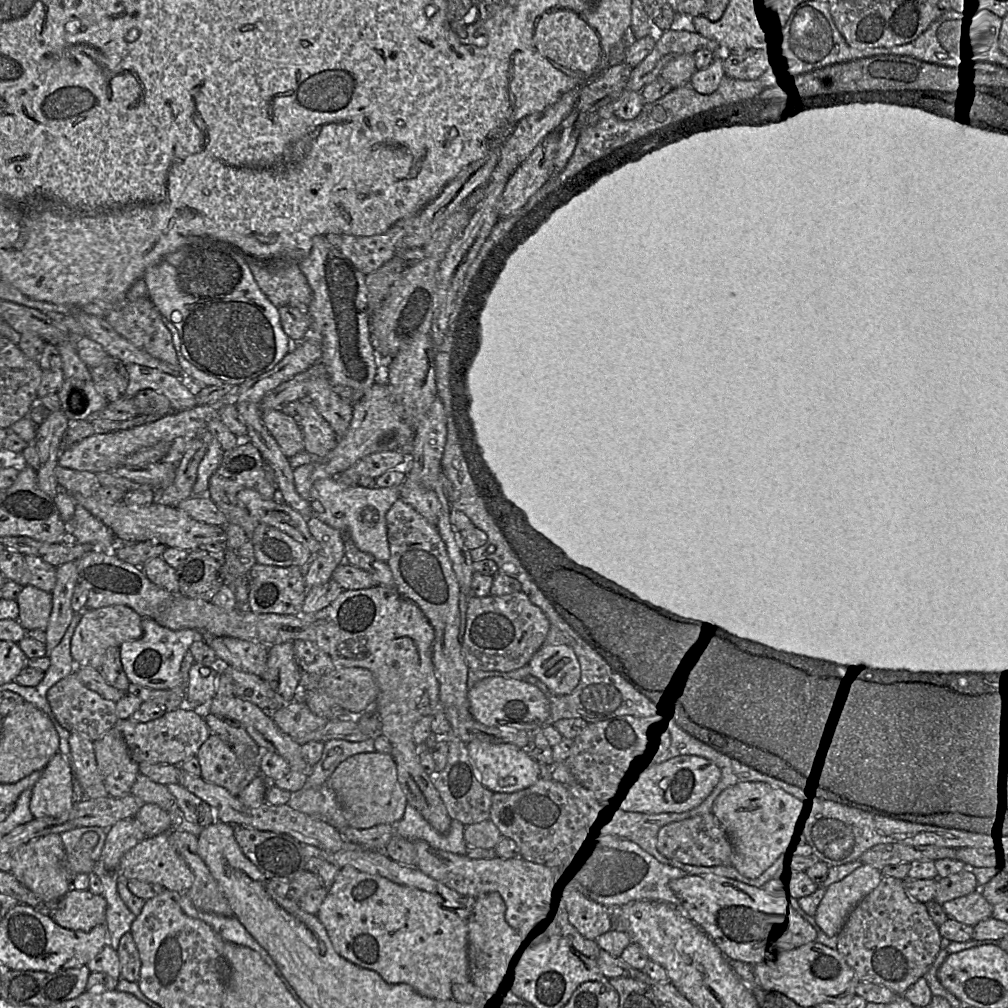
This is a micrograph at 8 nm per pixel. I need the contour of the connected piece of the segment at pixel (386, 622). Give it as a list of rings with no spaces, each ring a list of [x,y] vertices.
[[[378,584],[366,589],[344,590],[324,609],[315,613],[296,615],[242,612],[238,608],[237,610],[227,610],[216,606],[211,601],[174,594],[172,599],[168,601],[168,606],[156,616],[154,621],[171,630],[195,629],[205,635],[229,636],[266,645],[309,640],[327,653],[337,667],[369,670],[379,687],[379,694],[374,707],[381,719],[381,735],[391,743],[392,752],[390,755],[396,763],[398,780],[406,795],[408,805],[414,807],[441,834],[448,832],[452,819],[434,786],[433,777],[429,776],[420,765],[417,745],[413,739],[415,724],[422,718],[434,716],[441,710],[451,725],[453,735],[465,744],[480,740],[492,744],[512,744],[520,749],[528,749],[531,744],[531,732],[491,727],[479,723],[474,718],[469,721],[461,721],[455,711],[443,707],[439,698],[439,682],[432,662],[433,627],[421,609],[413,601],[401,595],[396,588],[386,588]]]

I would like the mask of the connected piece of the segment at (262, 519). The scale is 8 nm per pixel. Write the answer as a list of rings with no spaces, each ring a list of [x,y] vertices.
[[[253,489],[240,491],[236,499],[239,505],[247,509],[259,523],[274,526],[287,533],[312,554],[321,550],[321,544],[309,531],[307,518],[288,504],[265,499]]]

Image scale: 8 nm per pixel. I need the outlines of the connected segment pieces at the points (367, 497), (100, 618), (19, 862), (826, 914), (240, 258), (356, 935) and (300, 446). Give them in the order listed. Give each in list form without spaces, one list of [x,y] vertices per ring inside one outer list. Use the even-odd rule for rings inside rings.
[[[323,478],[313,483],[308,501],[312,516],[339,530],[342,534],[345,533],[359,550],[387,563],[390,558],[390,548],[385,516],[400,498],[399,486],[383,488],[347,486],[334,478]]]
[[[112,605],[84,611],[71,639],[71,655],[77,667],[100,670],[106,651],[143,635],[143,617],[126,605]]]
[[[49,834],[30,840],[12,854],[11,873],[26,888],[45,903],[56,903],[70,890],[70,874],[66,861],[66,851],[60,834]]]
[[[863,864],[828,886],[814,915],[825,934],[836,937],[851,911],[879,885],[882,877],[880,870]]]
[[[197,242],[188,245],[163,257],[145,273],[144,279],[149,298],[165,318],[166,324],[172,332],[173,343],[177,350],[179,360],[183,359],[189,362],[197,369],[219,379],[224,384],[239,385],[252,380],[253,378],[257,378],[263,373],[273,369],[292,349],[293,343],[281,326],[279,308],[275,306],[260,289],[245,259],[245,255],[231,245],[216,244],[212,242]]]
[[[344,866],[328,888],[316,916],[325,926],[338,954],[362,968],[377,972],[389,983],[405,983],[425,997],[445,1000],[453,998],[454,984],[470,981],[467,919],[446,907],[440,897],[432,892],[400,885],[381,875]]]
[[[263,409],[261,419],[287,457],[304,451],[304,437],[295,418],[279,410]]]

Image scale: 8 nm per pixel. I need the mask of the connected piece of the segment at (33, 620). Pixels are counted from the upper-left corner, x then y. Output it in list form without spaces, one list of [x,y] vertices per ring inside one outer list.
[[[27,585],[15,601],[19,606],[18,623],[27,631],[45,631],[52,611],[51,593]]]

